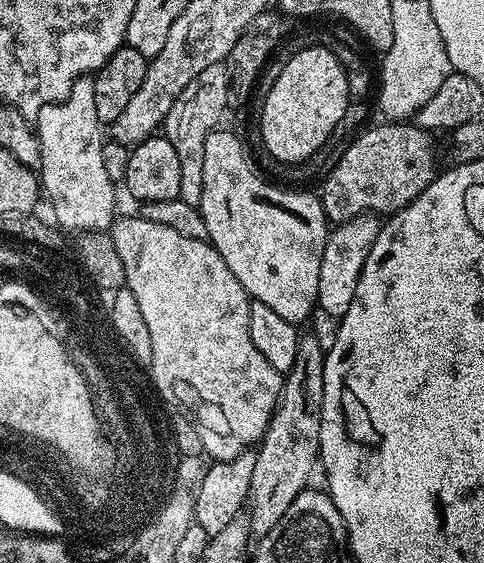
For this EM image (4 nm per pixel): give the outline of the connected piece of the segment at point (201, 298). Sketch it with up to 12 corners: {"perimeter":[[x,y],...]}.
{"perimeter":[[143,217],[110,234],[157,392],[203,454],[263,439],[282,376],[250,296],[203,239]]}

